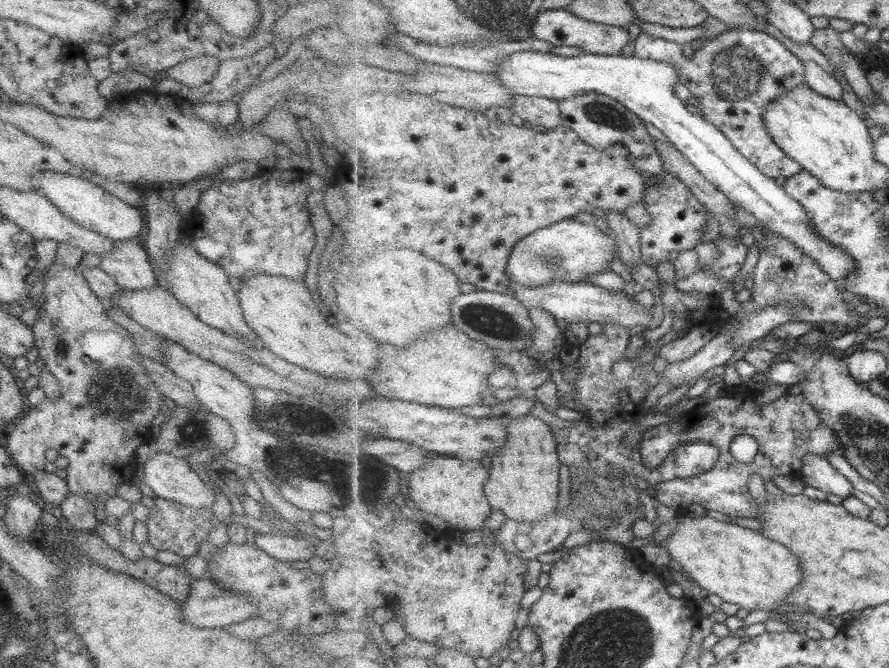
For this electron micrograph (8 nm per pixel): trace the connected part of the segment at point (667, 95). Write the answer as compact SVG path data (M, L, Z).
M521 51L507 56L495 70L502 83L520 96L547 97L562 101L571 95L594 92L618 100L631 112L650 122L662 132L673 146L680 150L709 182L724 192L730 200L757 218L758 224L791 239L799 248L812 256L833 279L843 283L854 271L854 260L842 248L818 235L810 223L803 205L779 186L774 178L761 172L755 163L739 152L722 129L711 124L705 116L695 114L677 98L673 84L678 82L679 69L671 63L661 63L637 56L597 55L581 53L571 58L546 52Z

